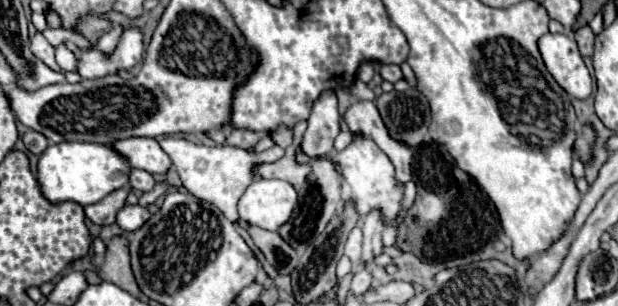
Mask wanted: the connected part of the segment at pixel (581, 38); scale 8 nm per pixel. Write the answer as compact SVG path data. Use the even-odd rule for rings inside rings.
M581 26L579 30L575 30L573 34L575 42L579 44L579 52L581 56L591 56L593 54L593 40L595 40L595 34L589 26Z

